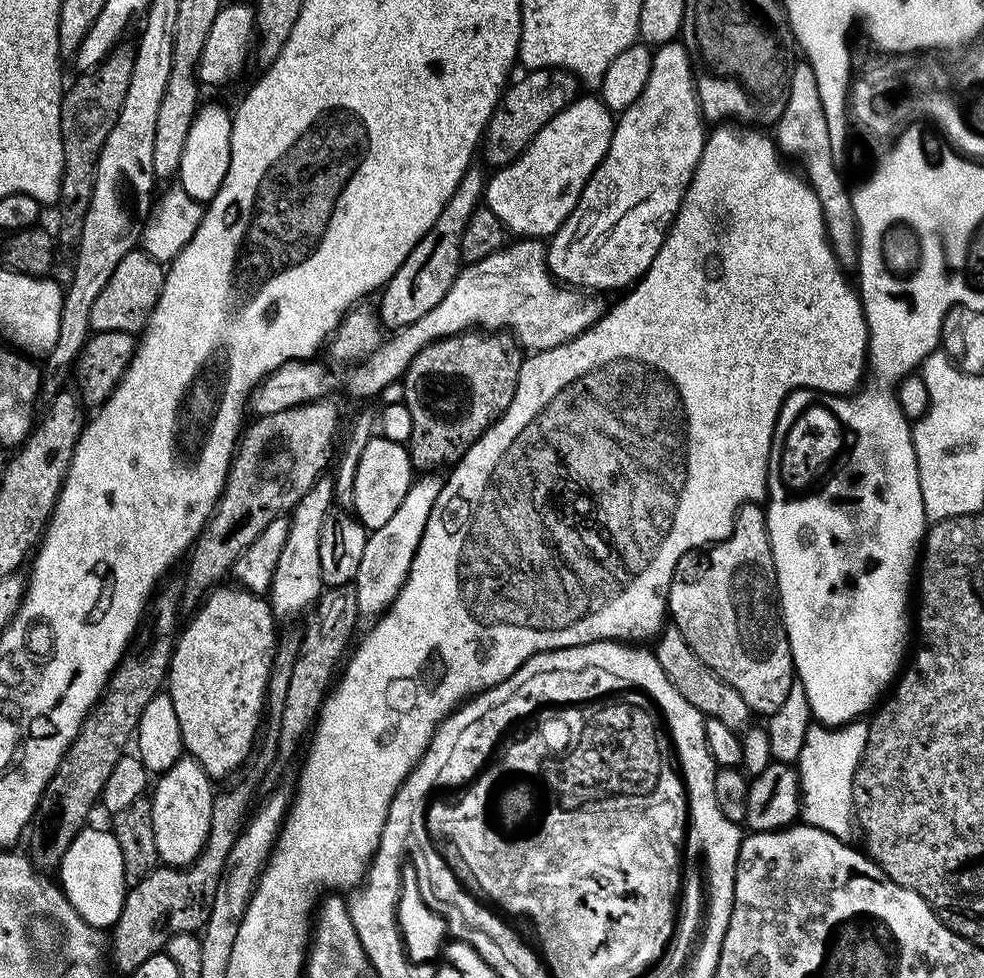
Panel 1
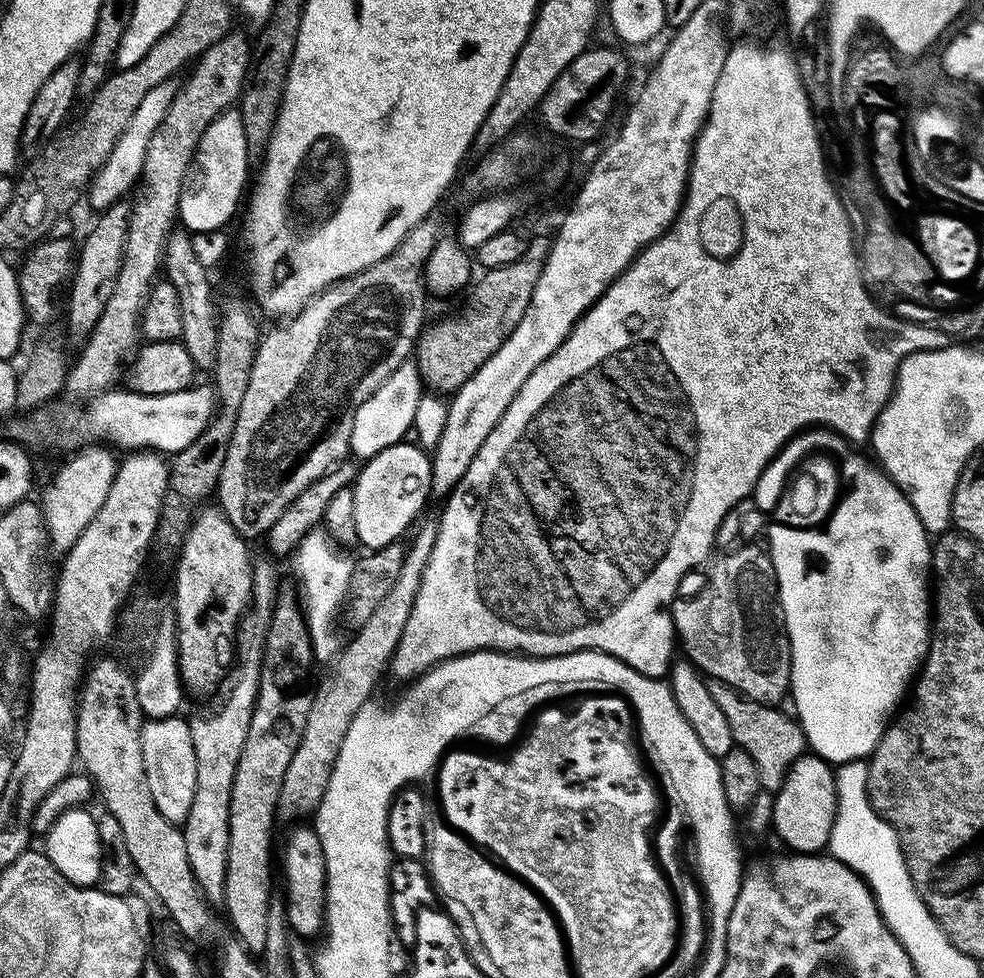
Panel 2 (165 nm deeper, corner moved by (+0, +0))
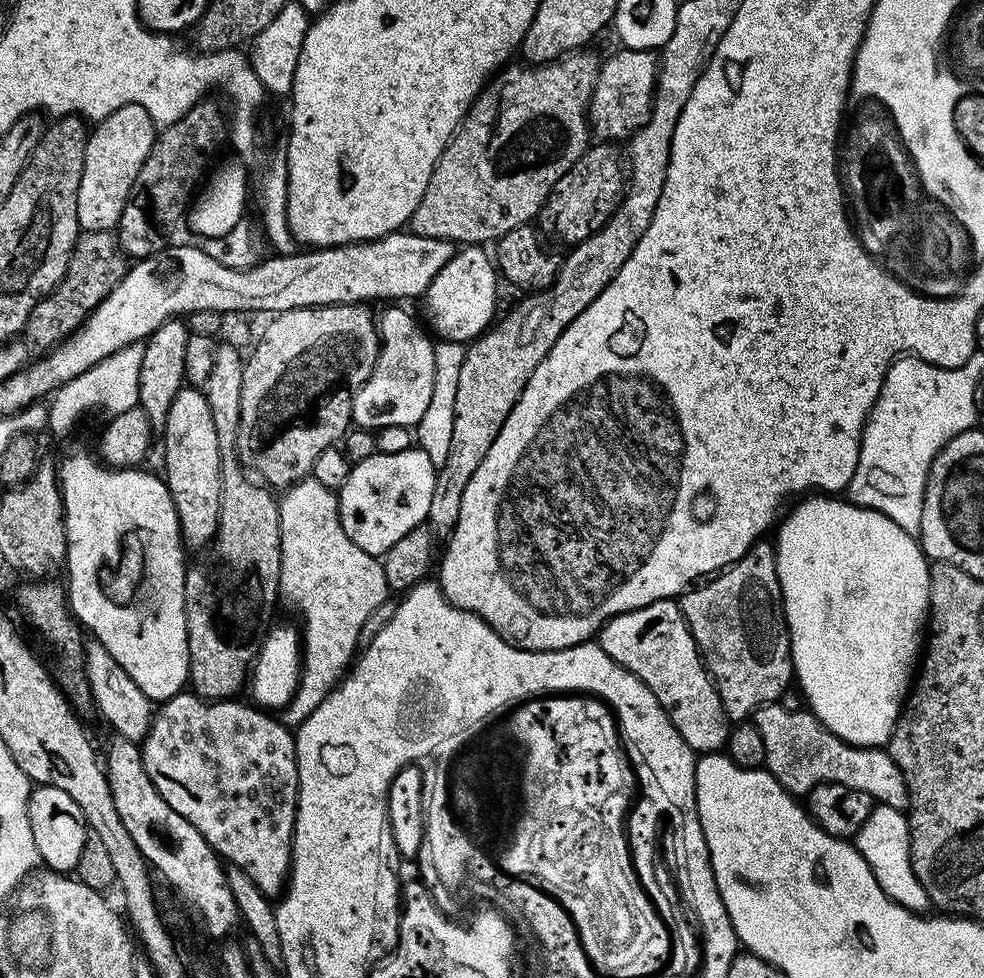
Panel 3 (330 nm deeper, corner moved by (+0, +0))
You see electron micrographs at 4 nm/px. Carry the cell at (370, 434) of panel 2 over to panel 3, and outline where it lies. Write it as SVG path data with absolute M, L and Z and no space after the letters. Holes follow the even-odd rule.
M388 306L384 317L379 317L380 356L376 359L370 378L354 394L352 422L355 427L369 430L380 428L404 428L420 423L422 414L426 414L426 406L430 406L430 396L434 394L434 340L426 331L425 325L415 320L404 306Z

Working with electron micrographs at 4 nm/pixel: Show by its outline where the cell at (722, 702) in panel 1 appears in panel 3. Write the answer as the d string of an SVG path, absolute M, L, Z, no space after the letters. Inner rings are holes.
M777 702L757 708L754 713L754 723L758 734L762 734L762 742L766 742L764 763L767 771L771 772L773 778L786 791L792 793L793 797L807 797L808 793L820 784L837 784L870 794L873 801L888 804L892 808L903 809L907 805L908 788L905 786L904 775L883 747L858 748L854 744L847 744L842 738L835 736L829 728L825 728L811 711L795 712L794 709L783 708L782 705L783 703Z

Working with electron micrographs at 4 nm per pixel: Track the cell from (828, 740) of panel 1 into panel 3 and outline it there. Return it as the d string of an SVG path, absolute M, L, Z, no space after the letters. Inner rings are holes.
M877 803L864 825L856 833L854 843L864 861L870 866L878 886L889 898L912 912L924 914L929 911L930 901L926 890L918 882L912 869L910 858L912 836L908 833L908 817L901 809Z

